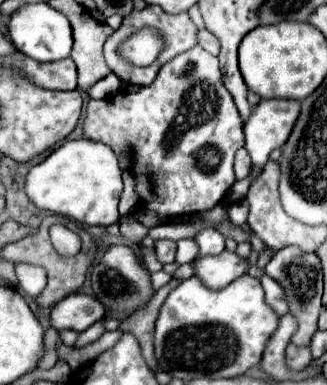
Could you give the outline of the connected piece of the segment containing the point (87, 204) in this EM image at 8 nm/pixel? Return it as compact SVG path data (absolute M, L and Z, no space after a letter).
M76 139L54 149L40 165L34 165L26 177L30 201L50 213L70 217L86 225L114 225L120 221L118 199L122 193L122 171L116 153L98 141Z

